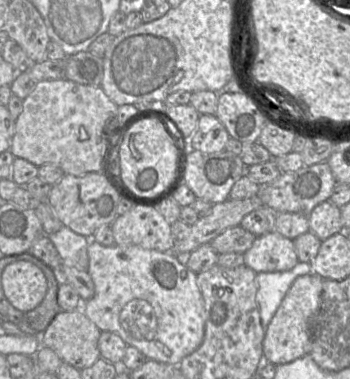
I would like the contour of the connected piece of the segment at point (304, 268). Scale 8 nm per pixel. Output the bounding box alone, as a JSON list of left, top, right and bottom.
[256,262,312,329]

